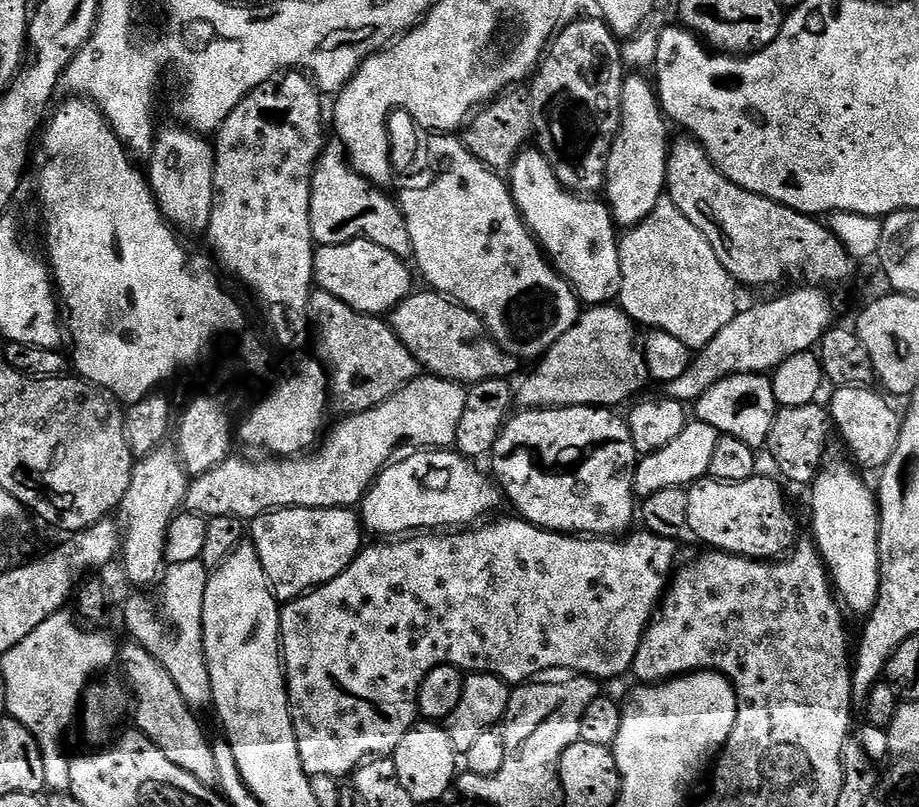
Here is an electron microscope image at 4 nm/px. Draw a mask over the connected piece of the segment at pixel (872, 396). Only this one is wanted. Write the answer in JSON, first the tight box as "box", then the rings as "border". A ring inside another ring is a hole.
{"box":[830,386,902,470],"border":[[[872,386],[837,387],[836,393],[832,396],[830,420],[835,431],[836,428],[840,431],[845,446],[852,451],[853,458],[851,457],[851,459],[861,469],[876,468],[875,470],[882,470],[886,466],[886,462],[890,462],[890,458],[894,454],[894,446],[898,446],[902,416],[899,411],[896,413],[887,404],[889,401],[875,387],[873,388]]]}

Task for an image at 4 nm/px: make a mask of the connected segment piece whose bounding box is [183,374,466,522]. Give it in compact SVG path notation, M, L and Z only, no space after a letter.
M421 374L415 380L408 381L403 388L399 388L378 406L367 408L365 412L345 415L341 419L344 421L334 425L332 433L330 428L311 454L301 454L295 458L267 458L268 460L229 458L214 466L214 470L206 470L206 474L195 477L189 483L183 511L205 518L233 516L250 522L255 516L261 516L264 512L275 512L277 508L352 508L363 501L380 471L388 467L397 455L395 452L399 444L416 444L412 446L420 450L451 449L456 442L458 421L462 418L462 409L465 406L465 385L444 380L440 376Z

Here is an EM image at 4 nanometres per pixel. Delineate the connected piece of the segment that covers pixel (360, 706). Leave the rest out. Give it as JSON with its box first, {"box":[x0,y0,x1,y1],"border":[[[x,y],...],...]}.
{"box":[280,518,677,777],"border":[[[523,518],[481,523],[467,530],[451,534],[412,534],[395,542],[384,542],[381,548],[365,547],[356,561],[345,572],[296,600],[289,600],[280,609],[280,646],[282,667],[288,685],[288,709],[292,715],[298,754],[309,777],[351,777],[352,773],[369,758],[384,758],[396,751],[398,742],[406,738],[408,729],[418,720],[416,695],[430,670],[443,664],[452,664],[465,674],[485,672],[502,678],[509,686],[519,686],[537,679],[539,672],[552,672],[555,668],[572,668],[573,673],[590,676],[597,682],[616,680],[628,676],[640,649],[644,632],[661,607],[666,591],[666,577],[673,571],[672,556],[677,541],[667,540],[647,530],[633,531],[632,540],[620,538],[581,538],[576,534],[549,532]]]}

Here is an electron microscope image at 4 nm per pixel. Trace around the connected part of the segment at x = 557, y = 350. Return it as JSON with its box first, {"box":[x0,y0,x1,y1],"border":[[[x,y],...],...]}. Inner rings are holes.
{"box":[514,306,640,409],"border":[[[596,306],[585,311],[576,325],[550,350],[515,389],[514,400],[521,409],[573,408],[574,406],[617,406],[638,384],[640,362],[633,321],[616,306]]]}

